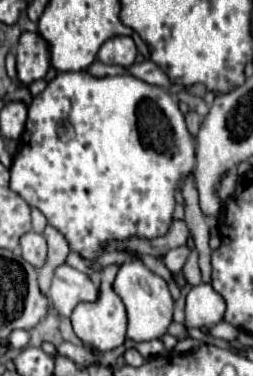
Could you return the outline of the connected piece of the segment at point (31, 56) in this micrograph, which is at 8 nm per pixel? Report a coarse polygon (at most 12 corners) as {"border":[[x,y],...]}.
{"border":[[24,32],[18,48],[22,86],[42,80],[50,52],[38,34]]}

